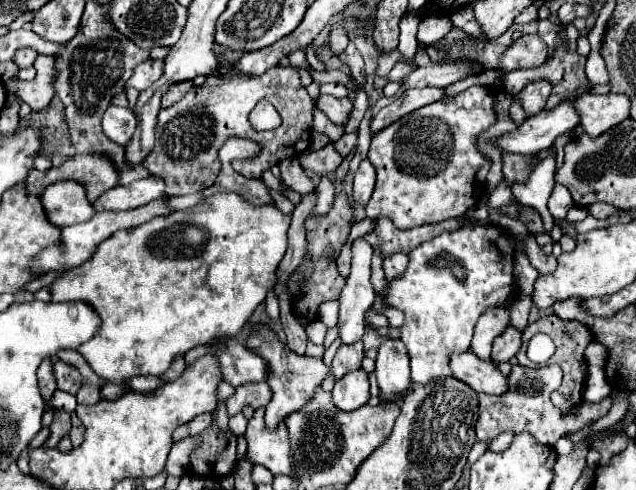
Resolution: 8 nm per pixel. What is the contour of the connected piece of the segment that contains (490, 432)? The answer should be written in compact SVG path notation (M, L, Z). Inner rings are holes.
M548 364L542 368L524 368L524 366L512 366L512 372L508 374L508 390L500 396L492 394L478 394L480 402L480 418L476 422L476 436L478 440L492 440L500 432L530 432L540 444L554 446L558 438L564 434L572 434L578 428L582 428L590 420L598 420L608 414L612 408L612 398L604 398L600 404L584 402L584 408L578 408L578 420L576 416L562 416L562 412L552 404L550 394L560 386L562 382L562 370L558 364Z

